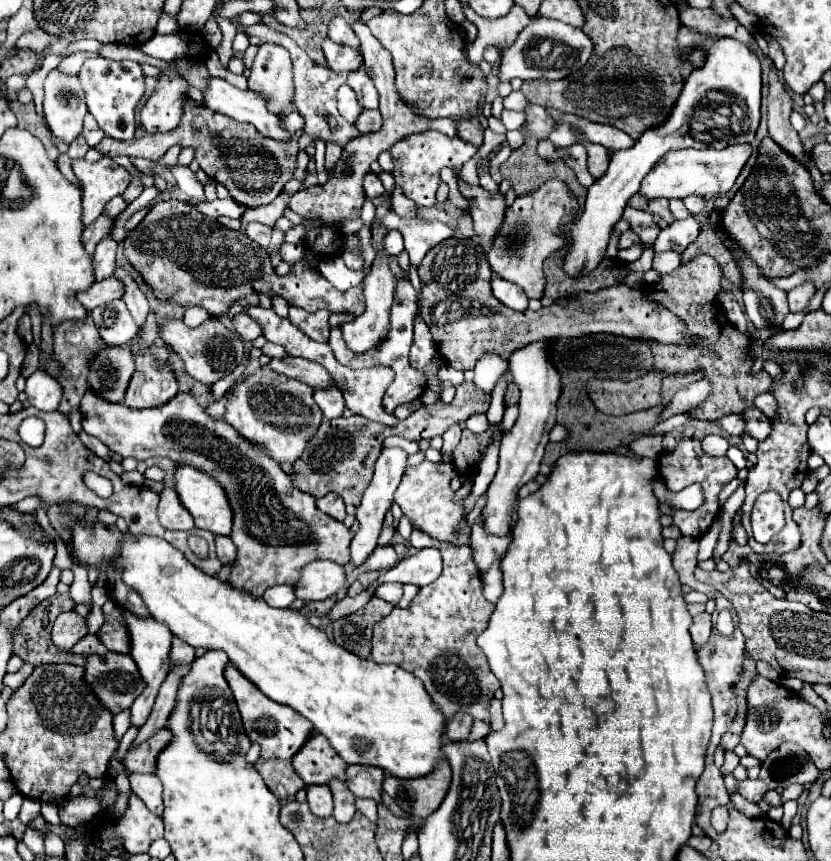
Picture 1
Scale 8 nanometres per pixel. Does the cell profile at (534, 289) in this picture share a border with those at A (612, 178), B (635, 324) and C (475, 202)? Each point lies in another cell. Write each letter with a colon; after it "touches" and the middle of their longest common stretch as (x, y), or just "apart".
A: touches (567, 235)
B: touches (488, 263)
C: touches (498, 229)

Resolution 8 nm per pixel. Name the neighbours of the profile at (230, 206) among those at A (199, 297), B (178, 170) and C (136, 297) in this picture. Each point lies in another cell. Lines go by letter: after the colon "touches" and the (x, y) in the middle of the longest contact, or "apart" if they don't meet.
A: touches (199, 210)
B: touches (197, 199)
C: apart

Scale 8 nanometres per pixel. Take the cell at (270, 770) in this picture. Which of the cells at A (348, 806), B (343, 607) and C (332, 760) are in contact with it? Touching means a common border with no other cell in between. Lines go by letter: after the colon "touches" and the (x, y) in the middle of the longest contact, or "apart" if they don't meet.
A: apart
B: apart
C: touches (297, 772)

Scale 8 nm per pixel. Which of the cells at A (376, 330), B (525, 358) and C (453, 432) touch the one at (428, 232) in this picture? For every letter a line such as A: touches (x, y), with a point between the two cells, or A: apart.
A: touches (383, 226)
B: apart
C: apart

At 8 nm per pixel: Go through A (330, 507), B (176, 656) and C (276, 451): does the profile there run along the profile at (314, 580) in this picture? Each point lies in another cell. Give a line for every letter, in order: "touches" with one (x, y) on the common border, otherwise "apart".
A: apart
B: apart
C: apart

